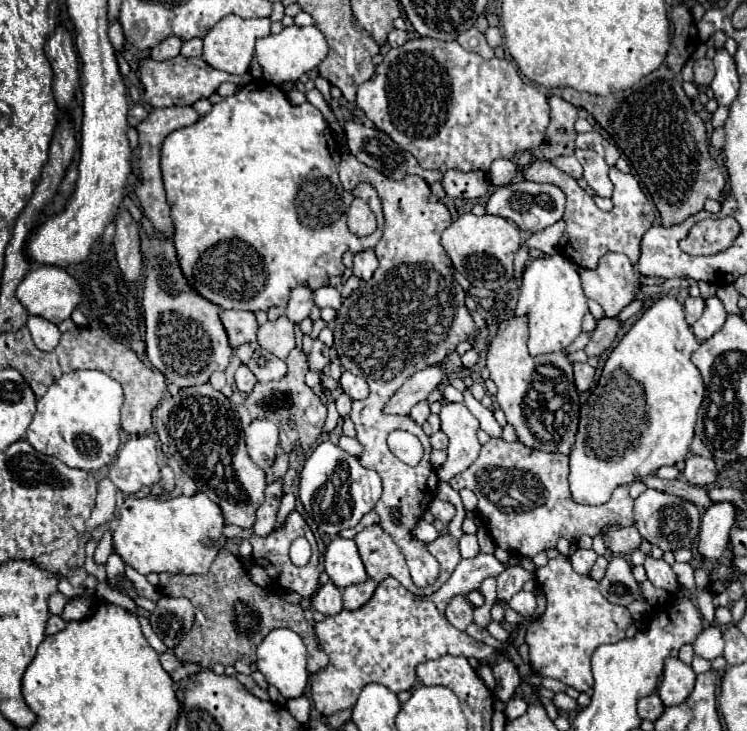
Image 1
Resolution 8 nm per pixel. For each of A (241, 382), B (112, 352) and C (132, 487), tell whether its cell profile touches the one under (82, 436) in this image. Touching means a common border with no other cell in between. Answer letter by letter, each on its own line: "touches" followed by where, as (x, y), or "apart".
A: apart
B: touches (112, 378)
C: touches (115, 455)

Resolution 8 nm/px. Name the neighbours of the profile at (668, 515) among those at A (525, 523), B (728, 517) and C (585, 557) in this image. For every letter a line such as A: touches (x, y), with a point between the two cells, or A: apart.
A: touches (633, 512)
B: touches (699, 528)
C: apart

